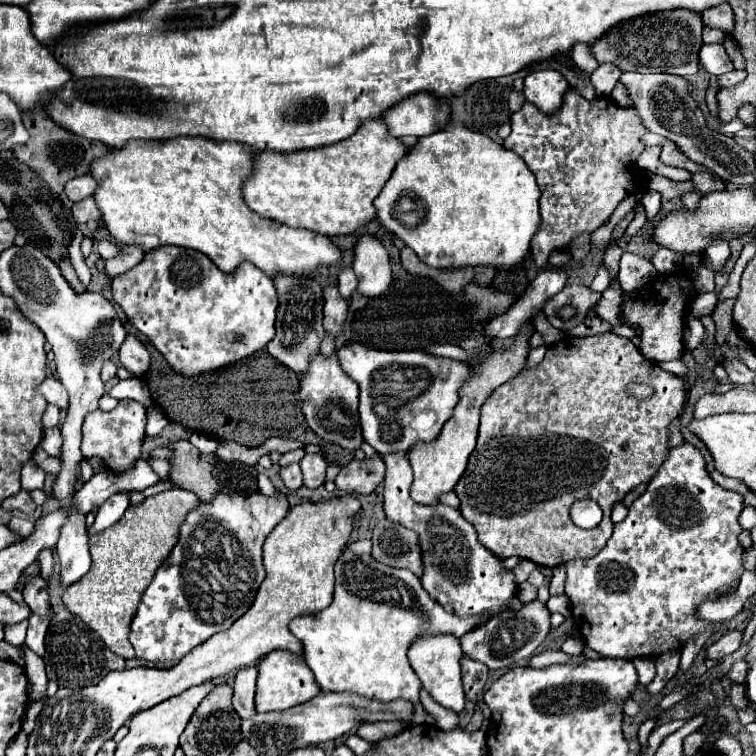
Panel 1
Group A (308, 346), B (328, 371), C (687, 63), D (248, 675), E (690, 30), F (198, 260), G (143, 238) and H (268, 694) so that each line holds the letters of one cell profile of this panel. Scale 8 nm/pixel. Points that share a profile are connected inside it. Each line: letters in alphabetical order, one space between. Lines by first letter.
A
B
C E
D
F
G
H

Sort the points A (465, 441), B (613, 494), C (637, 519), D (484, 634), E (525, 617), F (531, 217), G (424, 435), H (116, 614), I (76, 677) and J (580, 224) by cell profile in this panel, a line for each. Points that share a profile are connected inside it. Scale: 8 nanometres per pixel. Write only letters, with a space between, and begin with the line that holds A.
A
B
C
D E
F
G
H
I
J

